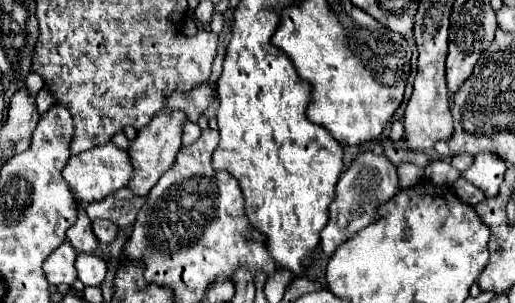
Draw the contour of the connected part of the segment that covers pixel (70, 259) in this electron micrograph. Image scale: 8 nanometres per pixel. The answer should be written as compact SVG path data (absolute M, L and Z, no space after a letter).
M69 242L61 244L47 260L45 260L45 274L47 274L47 280L55 286L59 284L67 284L71 286L75 280L77 280L77 270L75 270L75 250Z

